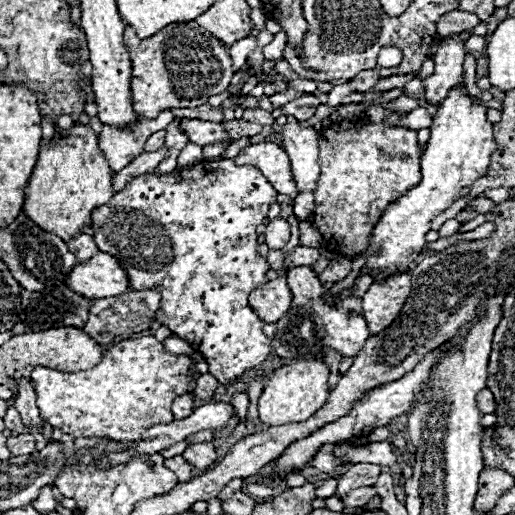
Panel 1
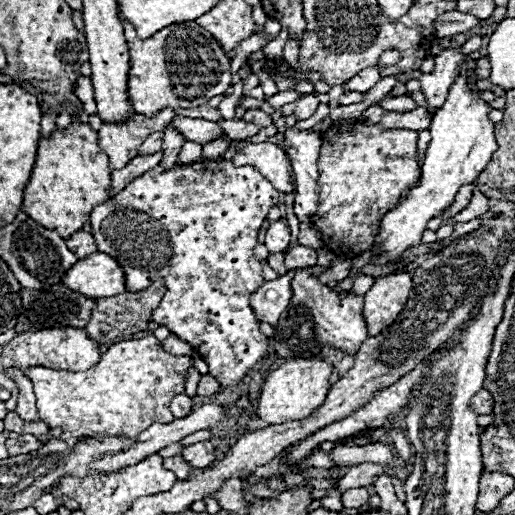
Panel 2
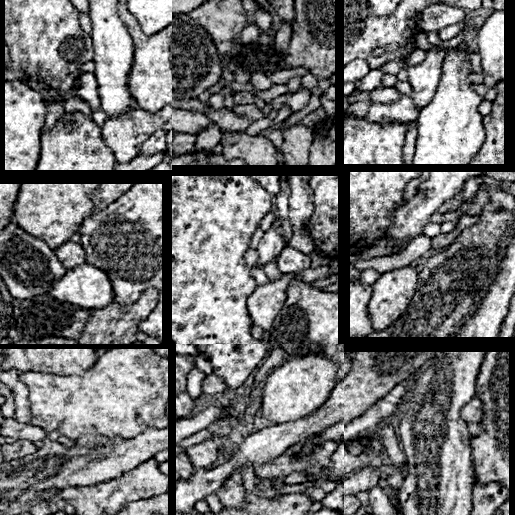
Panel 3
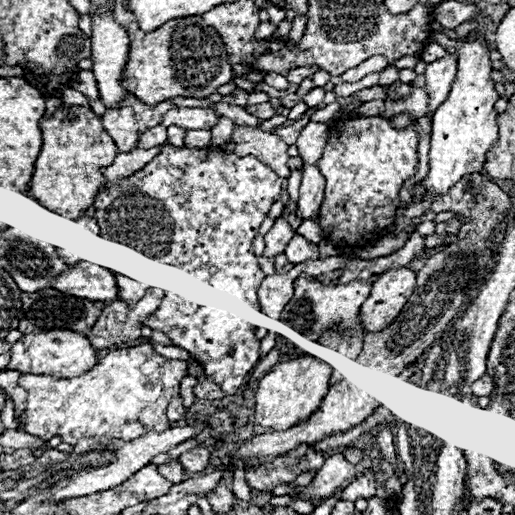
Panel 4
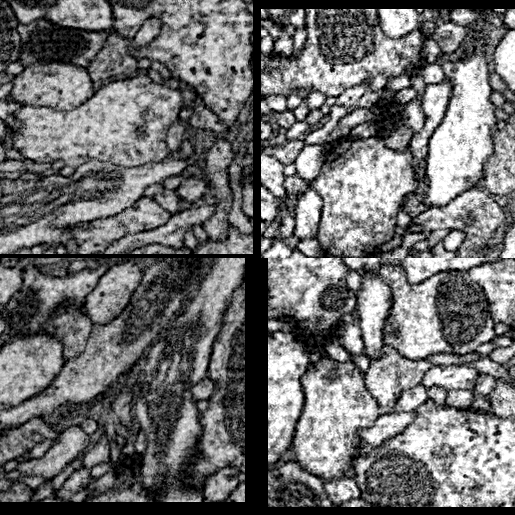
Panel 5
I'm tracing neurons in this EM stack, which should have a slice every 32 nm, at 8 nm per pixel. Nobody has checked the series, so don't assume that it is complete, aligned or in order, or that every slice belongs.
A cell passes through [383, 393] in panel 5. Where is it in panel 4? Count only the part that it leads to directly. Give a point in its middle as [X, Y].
[132, 118]

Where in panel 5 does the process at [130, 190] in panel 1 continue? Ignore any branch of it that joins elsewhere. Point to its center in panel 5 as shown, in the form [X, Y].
[454, 470]

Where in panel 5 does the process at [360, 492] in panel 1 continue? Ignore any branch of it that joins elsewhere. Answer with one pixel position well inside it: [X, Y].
[79, 480]

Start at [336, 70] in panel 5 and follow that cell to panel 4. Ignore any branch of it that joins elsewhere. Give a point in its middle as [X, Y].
[348, 24]

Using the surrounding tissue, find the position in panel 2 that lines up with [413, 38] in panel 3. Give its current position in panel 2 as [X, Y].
[424, 46]

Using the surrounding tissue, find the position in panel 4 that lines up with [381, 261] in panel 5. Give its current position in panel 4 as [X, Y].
[115, 8]

